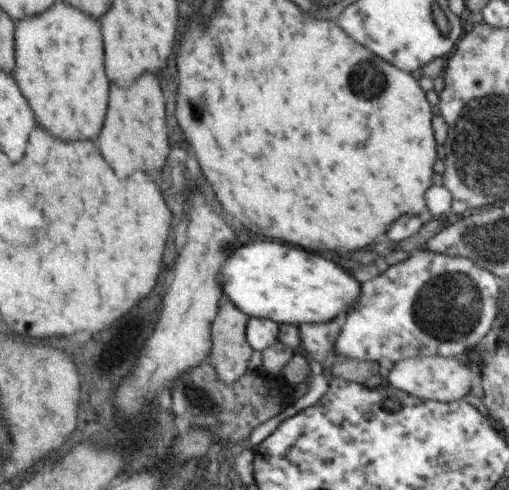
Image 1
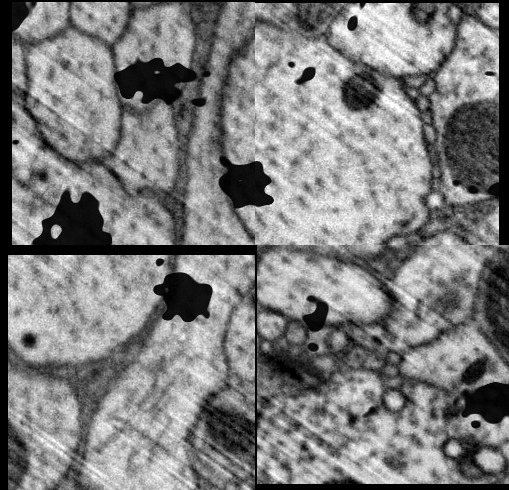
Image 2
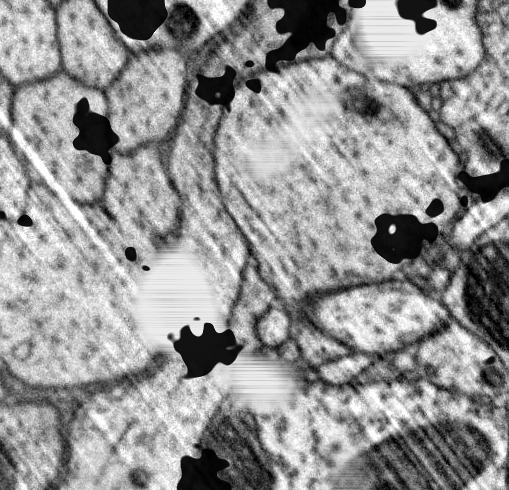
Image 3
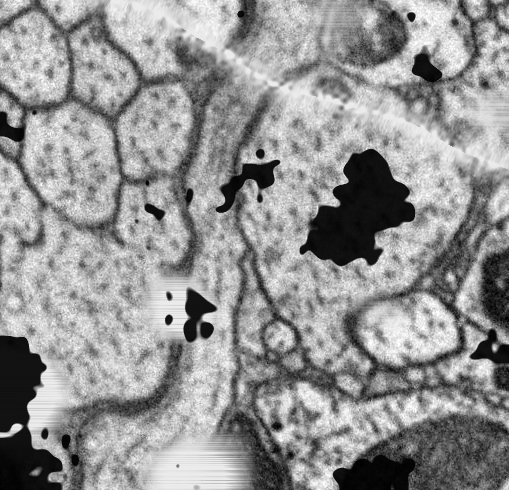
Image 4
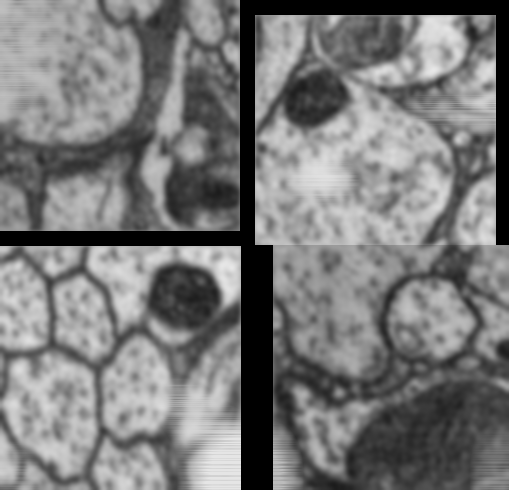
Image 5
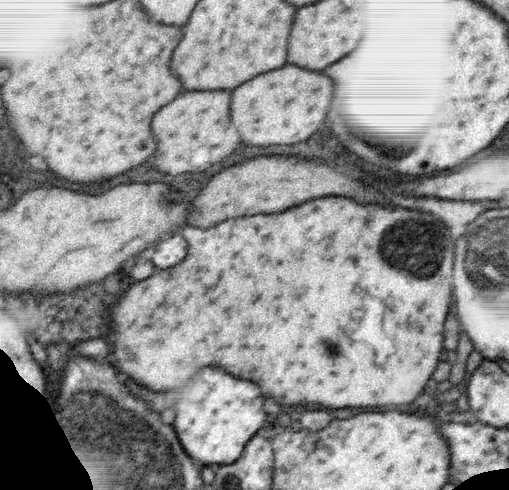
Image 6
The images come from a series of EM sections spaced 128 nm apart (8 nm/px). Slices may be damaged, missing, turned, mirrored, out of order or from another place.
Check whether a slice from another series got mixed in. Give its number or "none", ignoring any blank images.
none

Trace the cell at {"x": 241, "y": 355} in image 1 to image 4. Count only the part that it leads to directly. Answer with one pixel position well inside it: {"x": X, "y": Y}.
{"x": 255, "y": 312}

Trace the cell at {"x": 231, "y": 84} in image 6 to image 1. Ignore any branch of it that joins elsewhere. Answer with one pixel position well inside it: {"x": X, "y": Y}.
{"x": 59, "y": 55}

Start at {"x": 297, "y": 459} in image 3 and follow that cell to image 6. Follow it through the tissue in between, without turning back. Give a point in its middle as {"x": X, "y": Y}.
{"x": 127, "y": 471}

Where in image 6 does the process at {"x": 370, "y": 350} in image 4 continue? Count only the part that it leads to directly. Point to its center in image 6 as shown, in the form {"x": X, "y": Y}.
{"x": 217, "y": 415}

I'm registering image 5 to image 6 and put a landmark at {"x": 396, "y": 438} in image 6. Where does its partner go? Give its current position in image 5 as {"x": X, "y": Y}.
{"x": 488, "y": 187}

